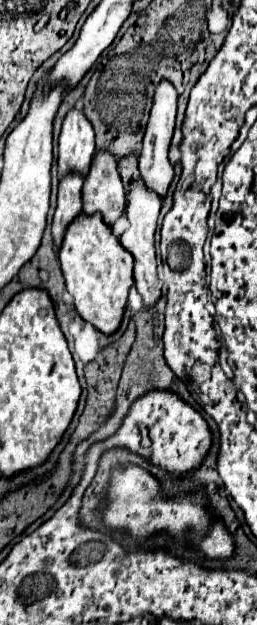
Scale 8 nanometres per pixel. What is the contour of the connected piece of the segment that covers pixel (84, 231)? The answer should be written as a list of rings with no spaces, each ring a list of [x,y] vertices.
[[[81,214],[69,224],[59,250],[59,260],[67,292],[73,296],[77,314],[105,336],[117,332],[123,320],[129,290],[133,286],[133,256],[119,244],[99,214]]]

